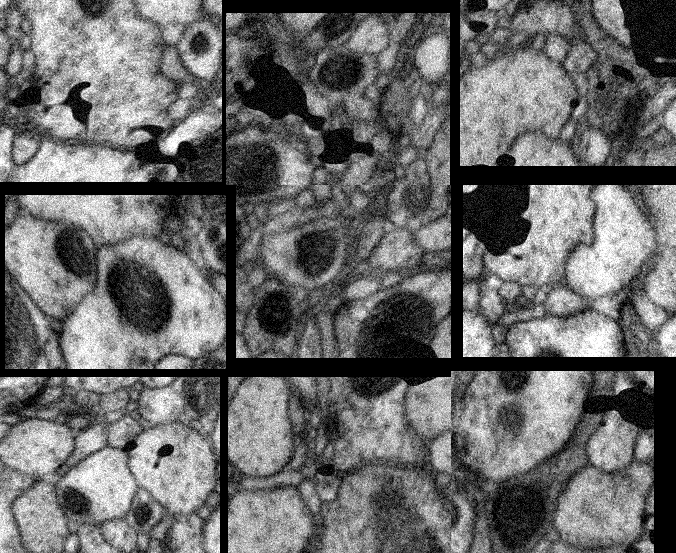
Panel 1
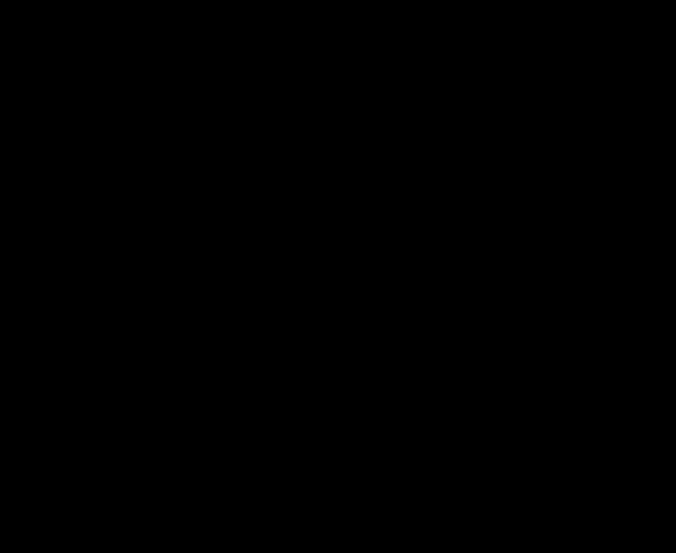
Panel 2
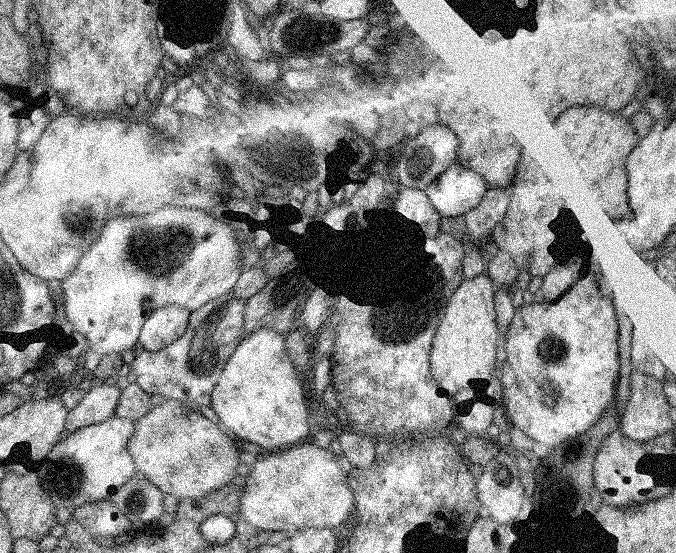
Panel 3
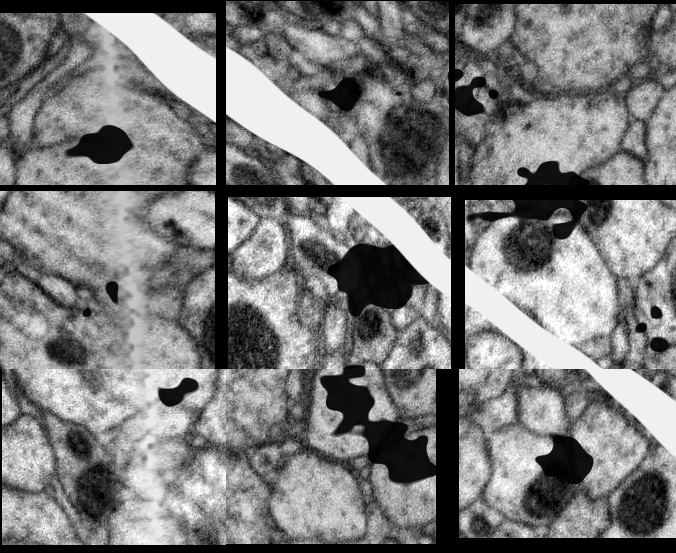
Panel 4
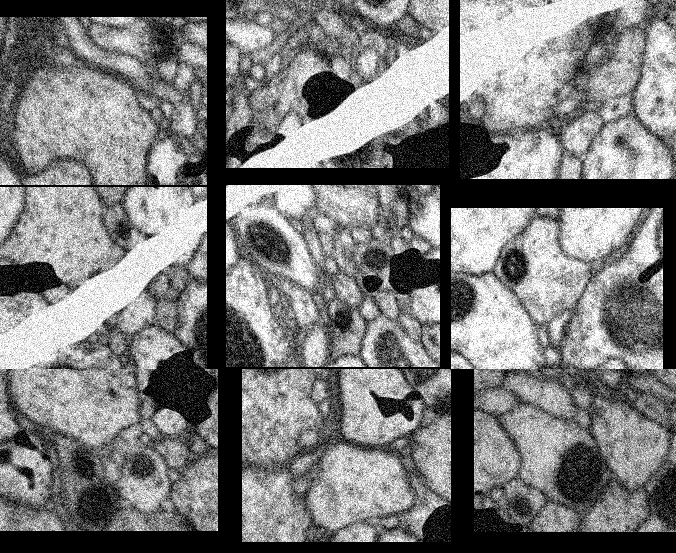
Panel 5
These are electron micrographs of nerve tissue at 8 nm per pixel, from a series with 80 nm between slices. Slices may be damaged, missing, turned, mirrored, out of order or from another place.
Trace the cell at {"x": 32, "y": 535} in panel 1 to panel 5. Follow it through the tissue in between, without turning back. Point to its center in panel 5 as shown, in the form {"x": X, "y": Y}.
{"x": 610, "y": 524}

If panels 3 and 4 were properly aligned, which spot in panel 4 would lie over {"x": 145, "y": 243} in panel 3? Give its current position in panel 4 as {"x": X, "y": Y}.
{"x": 545, "y": 240}

